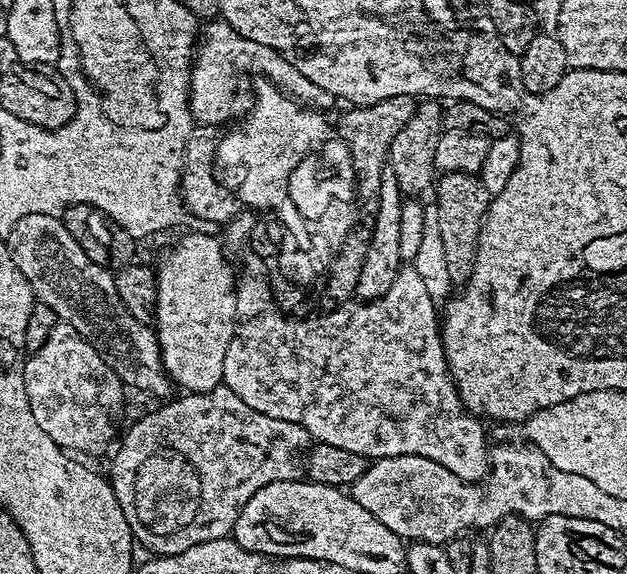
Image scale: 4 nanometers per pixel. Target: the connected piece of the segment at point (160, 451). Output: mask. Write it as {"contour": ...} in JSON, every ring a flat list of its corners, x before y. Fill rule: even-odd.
{"contour":[[226,386,214,388,211,392,201,392,198,394,183,394,180,400,176,398,168,399,160,406,156,412,151,412,148,416,143,416,131,429,127,432,127,437,123,440,123,445,119,448,119,453,115,456,115,461,111,464,111,472,109,471,109,479,111,485,115,487,117,494,117,502,121,502,121,510,125,510,127,521,131,523,131,535,136,541,143,539,145,536,161,536,167,544,171,544,173,550,161,550,161,556,172,556,173,554,181,554,181,550,189,550,189,546,197,546,201,542,209,542,213,540,213,534,209,532,191,532,187,536,187,524,183,524,177,530,171,532,161,532,155,528,163,528,163,526,149,526,143,518,143,502,145,500,155,500,155,502,163,502,163,492,155,494,153,488,153,496,145,498,141,492,137,494,137,478,139,478,139,470,141,466,153,458,153,456,163,456,163,460,169,460,171,456,171,464,177,464,179,460,183,462,183,468,193,476,197,486,211,486,213,478,221,476,225,478,225,482,231,486,229,492,229,520,232,522,221,522,221,535,224,538,232,535,232,528,237,522,238,515,241,514,242,507,249,501,257,490,268,486,270,483,279,482,281,480,297,480,301,476,301,453,308,447,309,437,307,431,301,426,297,426,293,422,281,422,281,418,269,418,269,414,261,414,257,410,253,410,253,406,245,406,245,402,241,402,241,398,237,398,237,394,233,394,233,390,229,390]]}

